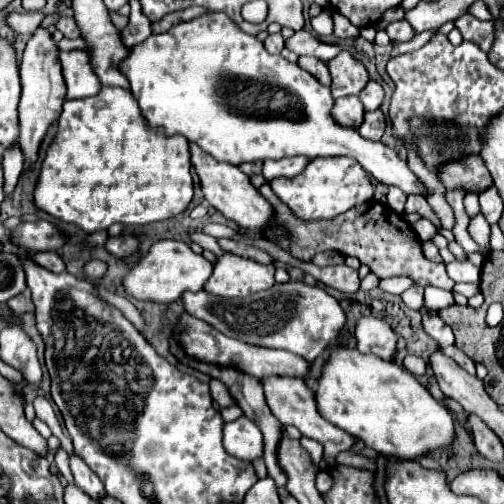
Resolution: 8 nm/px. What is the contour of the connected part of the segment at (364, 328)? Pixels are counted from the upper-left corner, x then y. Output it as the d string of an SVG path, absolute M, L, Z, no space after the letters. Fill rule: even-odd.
M363 317L355 327L357 349L361 353L371 353L383 359L393 359L397 353L397 335L395 331L377 317Z

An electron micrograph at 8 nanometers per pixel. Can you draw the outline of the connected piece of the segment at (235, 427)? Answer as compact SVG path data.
M239 417L237 421L225 423L223 445L229 455L241 461L251 463L263 457L263 435L259 433L259 427L247 417Z

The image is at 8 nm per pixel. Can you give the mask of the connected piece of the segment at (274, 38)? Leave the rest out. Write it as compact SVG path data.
M281 33L267 35L267 39L265 39L263 43L265 43L265 47L267 47L267 51L269 51L269 53L281 53L281 49L285 47L285 41L283 41Z

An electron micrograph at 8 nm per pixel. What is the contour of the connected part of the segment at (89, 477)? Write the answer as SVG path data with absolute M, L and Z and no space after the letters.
M71 455L69 463L71 463L71 471L75 475L75 485L79 489L83 489L83 493L87 493L95 501L101 501L103 497L107 497L99 477L87 465L83 465L83 461L77 455Z

